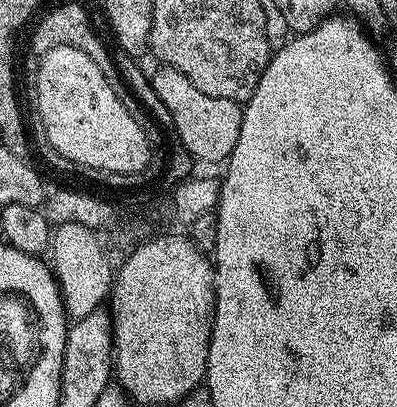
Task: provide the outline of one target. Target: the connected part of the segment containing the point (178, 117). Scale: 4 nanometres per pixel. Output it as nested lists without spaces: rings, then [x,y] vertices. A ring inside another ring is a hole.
[[[164,65],[158,68],[157,72],[152,72],[151,82],[155,97],[159,97],[167,113],[171,113],[171,131],[177,134],[176,142],[182,143],[198,164],[224,164],[235,149],[235,141],[239,141],[242,104],[223,97],[207,97],[207,93],[195,89],[195,85],[191,85],[191,81],[187,81],[179,69]]]

